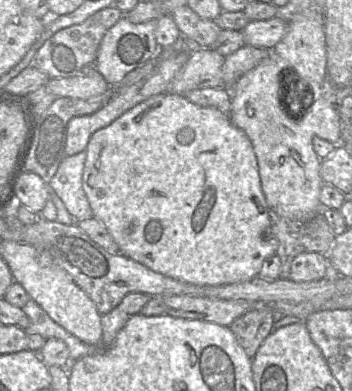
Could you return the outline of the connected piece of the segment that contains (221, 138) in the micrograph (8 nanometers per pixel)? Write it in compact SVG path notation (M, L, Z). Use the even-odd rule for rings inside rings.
M160 93L127 110L116 120L90 137L82 177L85 195L93 212L109 231L121 254L165 276L194 285L226 285L249 281L259 276L265 259L275 255L278 240L272 232L270 209L262 191L257 157L246 133L237 128L228 114L213 107L201 107L189 101L184 94Z

